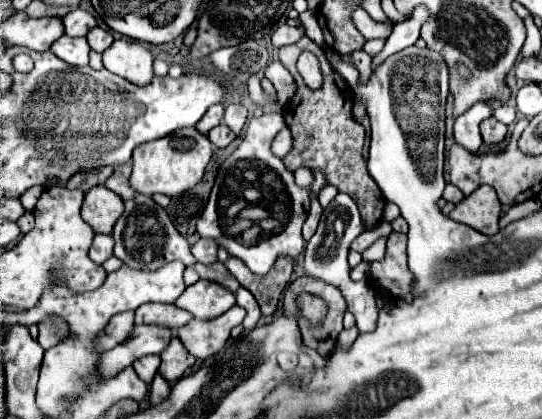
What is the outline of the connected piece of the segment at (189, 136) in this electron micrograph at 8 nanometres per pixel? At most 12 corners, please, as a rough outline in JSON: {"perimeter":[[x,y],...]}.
{"perimeter":[[182,128],[132,156],[136,192],[194,188],[212,158],[208,136]]}

